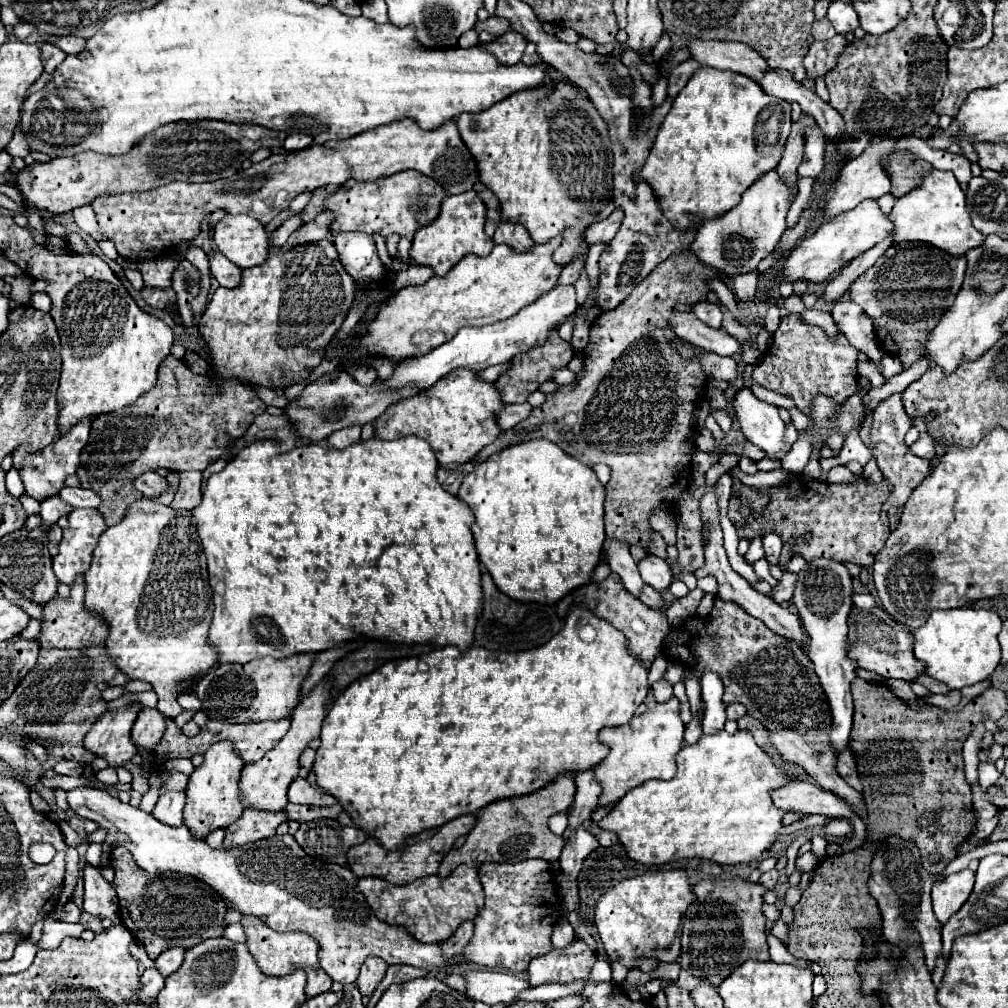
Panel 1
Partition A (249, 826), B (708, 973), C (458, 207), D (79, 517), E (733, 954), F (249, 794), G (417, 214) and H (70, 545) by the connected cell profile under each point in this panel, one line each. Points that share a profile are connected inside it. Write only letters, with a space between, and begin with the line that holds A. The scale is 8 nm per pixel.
A
B E
C
D H
F
G

